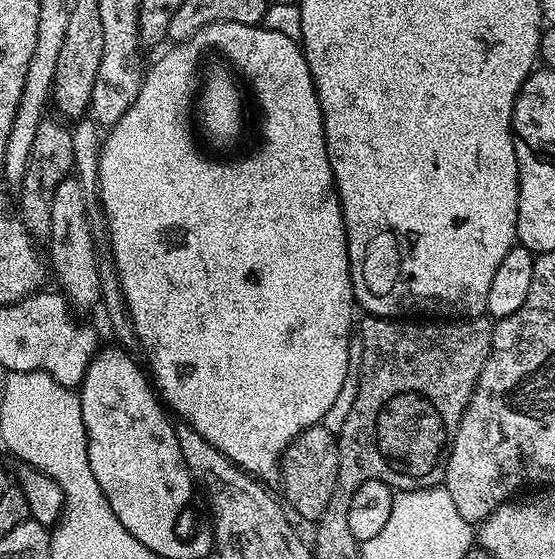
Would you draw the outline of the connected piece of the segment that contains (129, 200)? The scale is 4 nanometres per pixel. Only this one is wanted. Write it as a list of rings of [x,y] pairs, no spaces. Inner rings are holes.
[[[226,21],[211,23],[203,26],[198,33],[193,33],[189,41],[174,44],[169,48],[173,49],[167,50],[150,69],[148,66],[144,70],[139,95],[135,95],[135,103],[127,107],[123,119],[114,123],[101,142],[98,191],[101,194],[105,219],[108,221],[107,244],[109,243],[109,249],[113,252],[111,260],[117,268],[129,317],[133,320],[143,353],[149,356],[151,381],[160,400],[174,414],[177,412],[177,417],[182,422],[190,425],[207,443],[213,445],[250,476],[265,483],[276,482],[281,456],[284,455],[286,447],[304,429],[324,422],[327,410],[330,409],[331,403],[335,403],[339,390],[343,388],[343,379],[347,379],[347,355],[351,340],[349,332],[353,329],[355,302],[349,270],[349,240],[341,200],[337,194],[337,184],[333,181],[331,163],[327,159],[323,115],[315,83],[307,67],[305,50],[298,42],[279,34],[278,31],[265,28],[263,24],[244,25]],[[208,49],[222,53],[230,61],[228,64],[238,74],[241,72],[245,76],[245,81],[253,88],[257,105],[261,108],[261,142],[258,143],[257,150],[246,157],[237,157],[234,161],[208,161],[193,142],[195,125],[191,118],[194,116],[195,86],[199,81],[197,64],[201,61],[201,53],[207,52]]]

